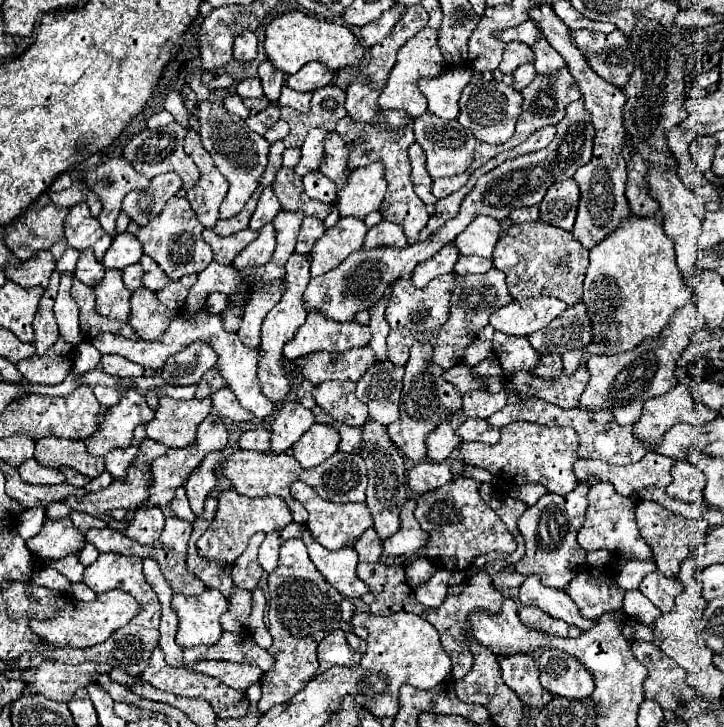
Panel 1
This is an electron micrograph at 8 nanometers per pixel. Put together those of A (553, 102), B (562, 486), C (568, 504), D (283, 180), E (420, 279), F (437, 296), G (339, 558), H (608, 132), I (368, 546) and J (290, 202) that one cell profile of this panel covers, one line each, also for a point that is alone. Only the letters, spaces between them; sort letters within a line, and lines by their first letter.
A
B
C
D J
E
F
G
H
I

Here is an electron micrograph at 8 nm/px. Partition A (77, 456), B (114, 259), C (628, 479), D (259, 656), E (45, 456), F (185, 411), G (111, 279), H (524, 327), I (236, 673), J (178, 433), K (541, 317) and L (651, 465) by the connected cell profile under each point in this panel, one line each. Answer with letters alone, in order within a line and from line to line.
A E
B
C L
D
F J
G
H K
I

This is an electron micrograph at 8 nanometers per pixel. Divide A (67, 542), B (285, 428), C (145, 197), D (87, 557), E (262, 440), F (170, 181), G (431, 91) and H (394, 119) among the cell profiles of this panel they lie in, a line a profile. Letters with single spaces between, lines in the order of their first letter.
A
B
C F
D
E
G
H

